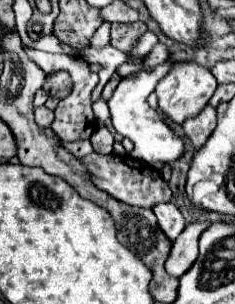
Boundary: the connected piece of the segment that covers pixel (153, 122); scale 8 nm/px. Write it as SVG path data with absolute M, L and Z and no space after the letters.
M168 57L164 63L156 65L152 71L136 71L136 73L130 73L130 75L122 77L116 91L108 99L110 119L112 119L112 125L114 125L116 133L120 133L122 137L128 137L134 143L134 149L132 149L130 155L138 161L144 161L144 163L152 163L152 161L170 163L170 161L178 159L184 151L182 139L178 135L174 135L174 131L146 103L146 97L154 91L156 83L170 71L172 63L174 63L172 57Z

